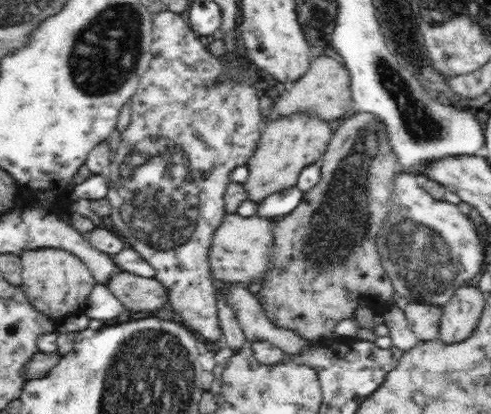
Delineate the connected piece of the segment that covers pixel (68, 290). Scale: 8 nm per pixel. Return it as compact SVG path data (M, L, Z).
M59 248L27 250L20 252L19 256L22 262L20 286L35 310L43 312L53 321L85 310L89 294L96 283L79 256Z

